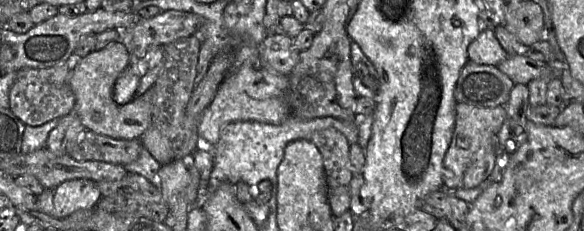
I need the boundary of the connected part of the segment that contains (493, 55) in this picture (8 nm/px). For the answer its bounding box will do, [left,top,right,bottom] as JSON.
[468,26,508,66]

